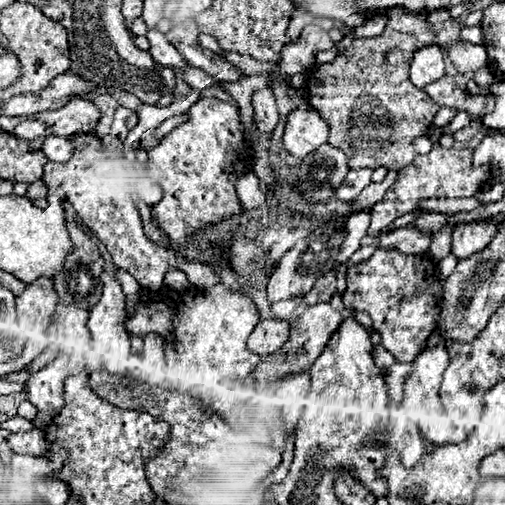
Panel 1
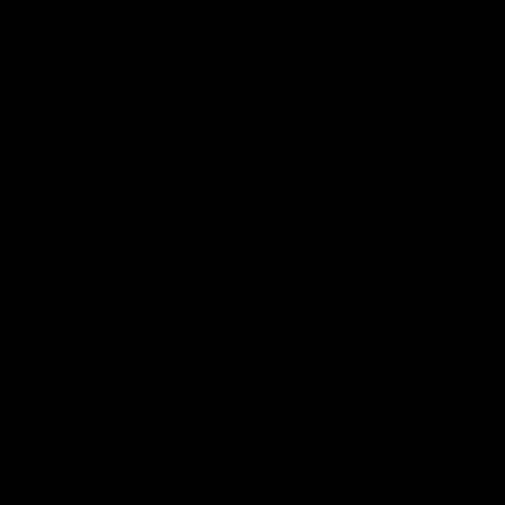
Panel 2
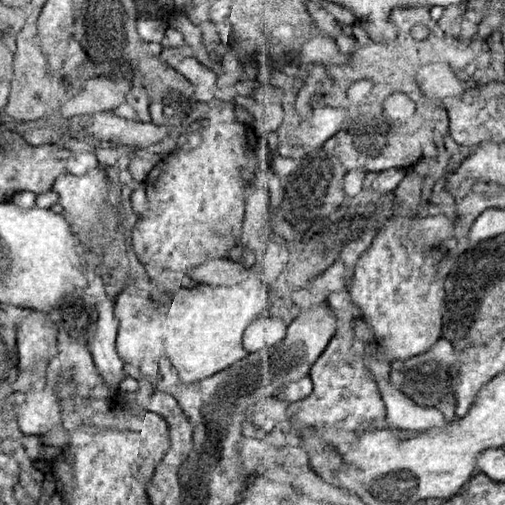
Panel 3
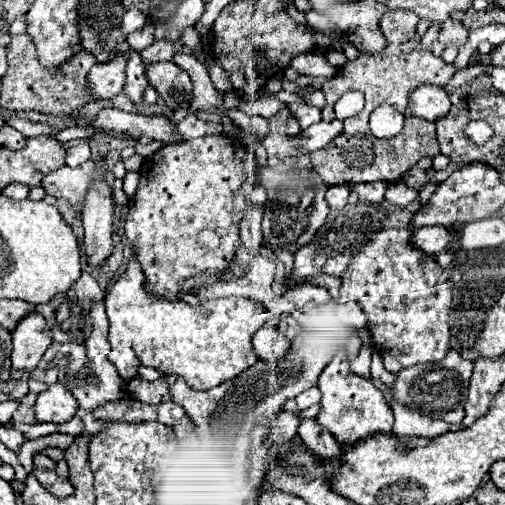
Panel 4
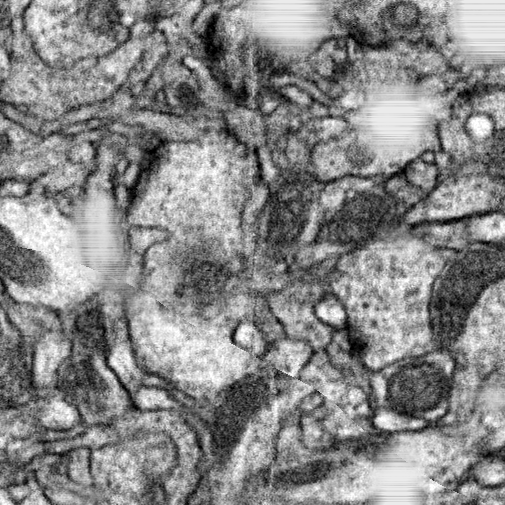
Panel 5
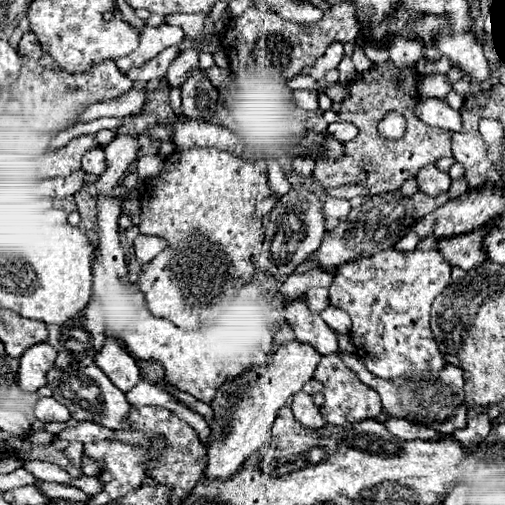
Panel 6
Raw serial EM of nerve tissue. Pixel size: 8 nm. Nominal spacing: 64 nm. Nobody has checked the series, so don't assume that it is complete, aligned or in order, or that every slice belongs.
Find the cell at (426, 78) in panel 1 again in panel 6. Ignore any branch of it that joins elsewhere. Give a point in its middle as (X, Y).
(434, 111)

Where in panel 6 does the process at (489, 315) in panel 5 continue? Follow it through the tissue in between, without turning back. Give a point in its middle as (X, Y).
(481, 328)

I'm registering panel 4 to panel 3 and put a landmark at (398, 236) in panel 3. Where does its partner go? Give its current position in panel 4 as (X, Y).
(385, 248)

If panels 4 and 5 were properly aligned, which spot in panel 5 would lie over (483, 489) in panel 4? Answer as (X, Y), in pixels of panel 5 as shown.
(464, 485)

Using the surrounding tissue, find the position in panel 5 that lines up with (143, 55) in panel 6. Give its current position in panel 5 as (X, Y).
(129, 60)

